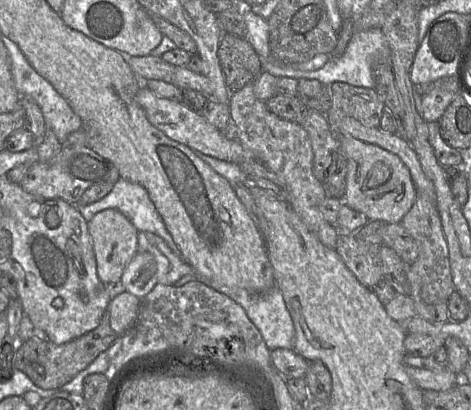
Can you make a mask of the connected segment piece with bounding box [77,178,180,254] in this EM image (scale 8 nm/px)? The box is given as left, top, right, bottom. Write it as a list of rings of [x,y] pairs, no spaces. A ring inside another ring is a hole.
[[[120,178],[112,190],[99,201],[88,205],[77,205],[77,209],[87,222],[98,212],[108,208],[117,209],[138,231],[151,232],[159,236],[175,254],[180,254],[147,190],[142,185]]]

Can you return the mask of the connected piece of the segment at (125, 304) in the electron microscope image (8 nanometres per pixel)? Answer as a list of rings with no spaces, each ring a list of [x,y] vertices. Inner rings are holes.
[[[124,291],[110,299],[107,311],[113,331],[121,335],[129,330],[136,322],[141,299]]]

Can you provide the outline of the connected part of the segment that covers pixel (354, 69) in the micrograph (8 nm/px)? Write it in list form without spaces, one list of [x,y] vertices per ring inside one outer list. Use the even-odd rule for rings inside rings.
[[[373,28],[360,32],[355,32],[350,39],[345,53],[339,58],[331,58],[320,69],[315,71],[294,70],[289,67],[279,67],[266,59],[261,59],[263,71],[277,77],[289,77],[294,79],[318,80],[326,86],[334,82],[344,82],[352,86],[373,88],[375,81],[372,74],[373,63],[389,63],[391,60],[391,50],[389,43],[381,28]]]

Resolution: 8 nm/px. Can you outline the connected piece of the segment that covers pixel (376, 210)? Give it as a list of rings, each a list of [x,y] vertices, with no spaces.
[[[353,137],[338,138],[339,153],[345,155],[348,162],[343,203],[366,215],[369,221],[401,223],[418,195],[409,169],[397,155],[377,145]]]

